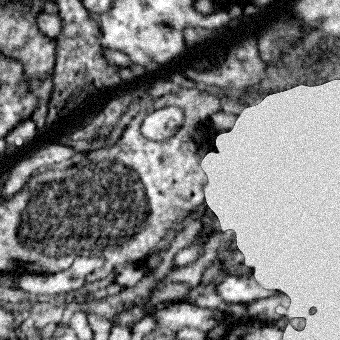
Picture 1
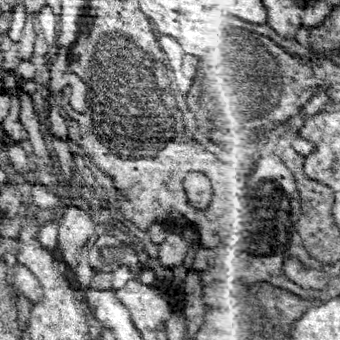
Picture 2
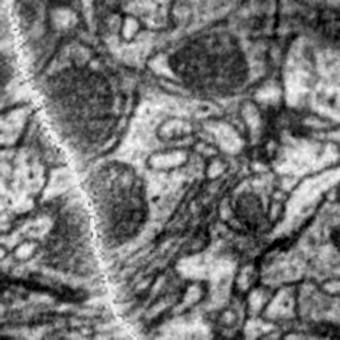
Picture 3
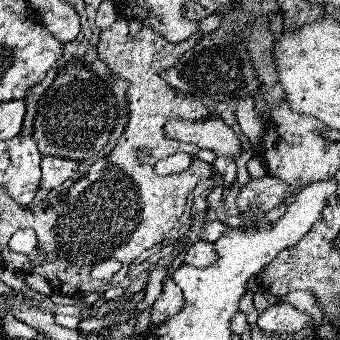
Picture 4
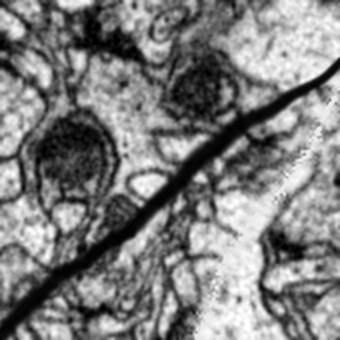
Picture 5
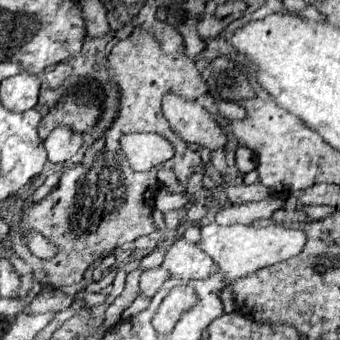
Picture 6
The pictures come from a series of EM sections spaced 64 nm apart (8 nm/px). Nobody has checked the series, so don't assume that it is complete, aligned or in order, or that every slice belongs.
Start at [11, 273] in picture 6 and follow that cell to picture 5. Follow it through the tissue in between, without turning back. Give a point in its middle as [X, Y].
[57, 333]

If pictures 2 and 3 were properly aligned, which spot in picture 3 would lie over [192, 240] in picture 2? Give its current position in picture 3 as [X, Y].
[223, 131]

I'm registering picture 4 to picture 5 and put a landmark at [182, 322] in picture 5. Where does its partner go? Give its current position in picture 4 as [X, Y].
[153, 326]

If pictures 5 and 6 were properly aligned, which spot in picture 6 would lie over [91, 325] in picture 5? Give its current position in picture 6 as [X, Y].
[45, 292]

